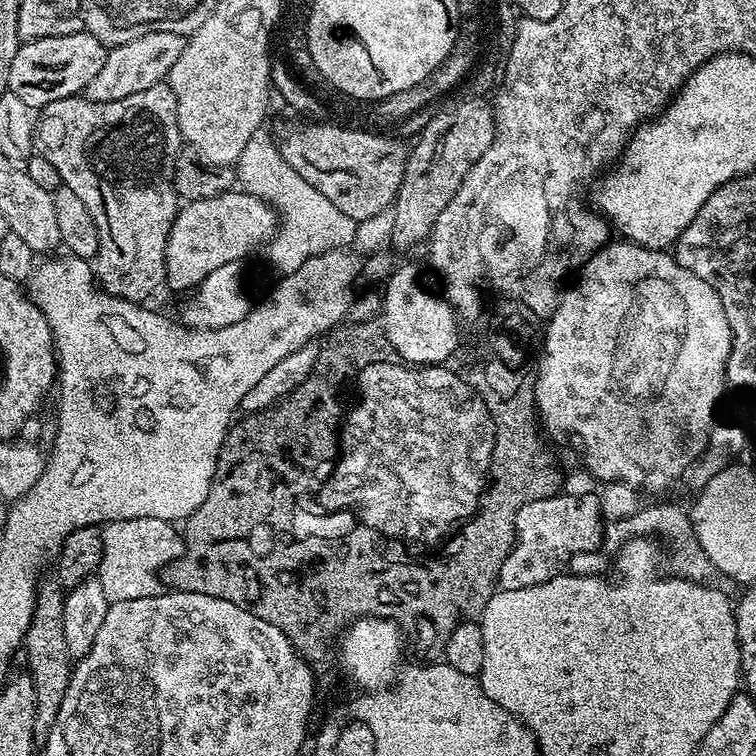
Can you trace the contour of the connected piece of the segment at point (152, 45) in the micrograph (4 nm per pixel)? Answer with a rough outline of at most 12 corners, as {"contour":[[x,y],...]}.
{"contour":[[151,32],[109,51],[90,78],[94,102],[161,83],[185,37]]}

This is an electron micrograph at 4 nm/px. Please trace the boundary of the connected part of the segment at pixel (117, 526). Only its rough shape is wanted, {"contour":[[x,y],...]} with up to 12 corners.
{"contour":[[162,518],[102,528],[98,578],[109,604],[158,596],[184,553]]}

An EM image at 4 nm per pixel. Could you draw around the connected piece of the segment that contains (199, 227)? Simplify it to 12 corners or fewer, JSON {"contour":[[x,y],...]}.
{"contour":[[243,190],[187,201],[166,242],[167,287],[272,240],[278,216]]}

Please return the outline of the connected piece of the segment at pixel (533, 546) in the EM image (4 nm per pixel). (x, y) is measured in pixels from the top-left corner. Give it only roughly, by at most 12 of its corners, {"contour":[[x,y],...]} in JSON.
{"contour":[[595,491],[526,502],[502,562],[503,590],[561,575],[536,564],[516,580],[516,560],[594,552],[606,521]]}

